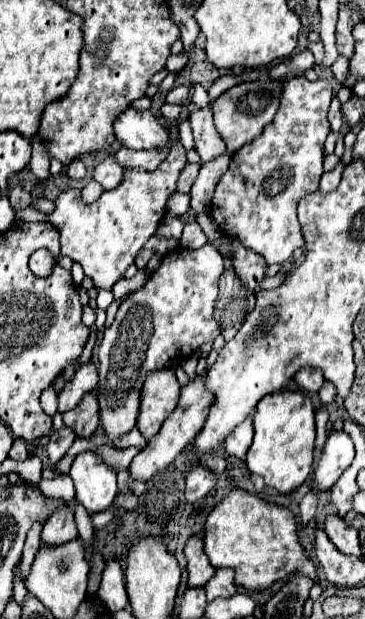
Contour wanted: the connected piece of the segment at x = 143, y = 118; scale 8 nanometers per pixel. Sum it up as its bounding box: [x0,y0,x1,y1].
[115,109,169,149]

